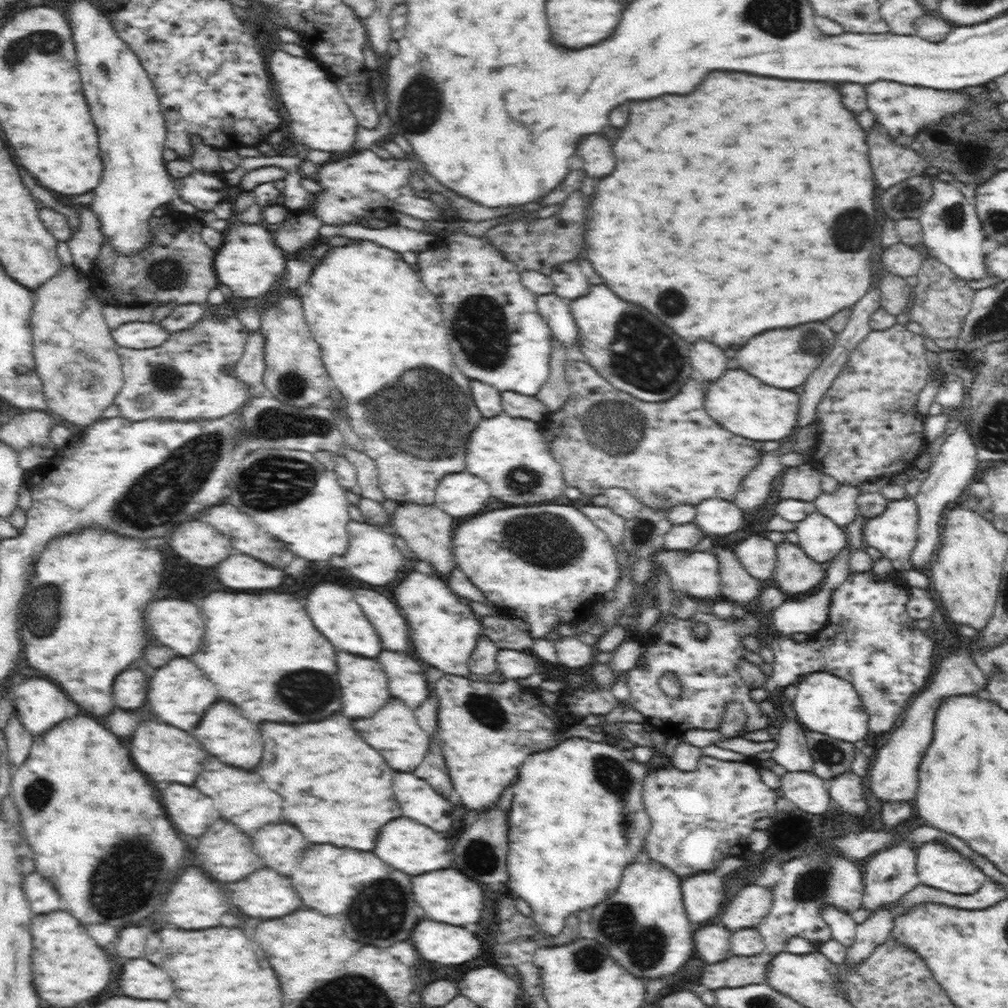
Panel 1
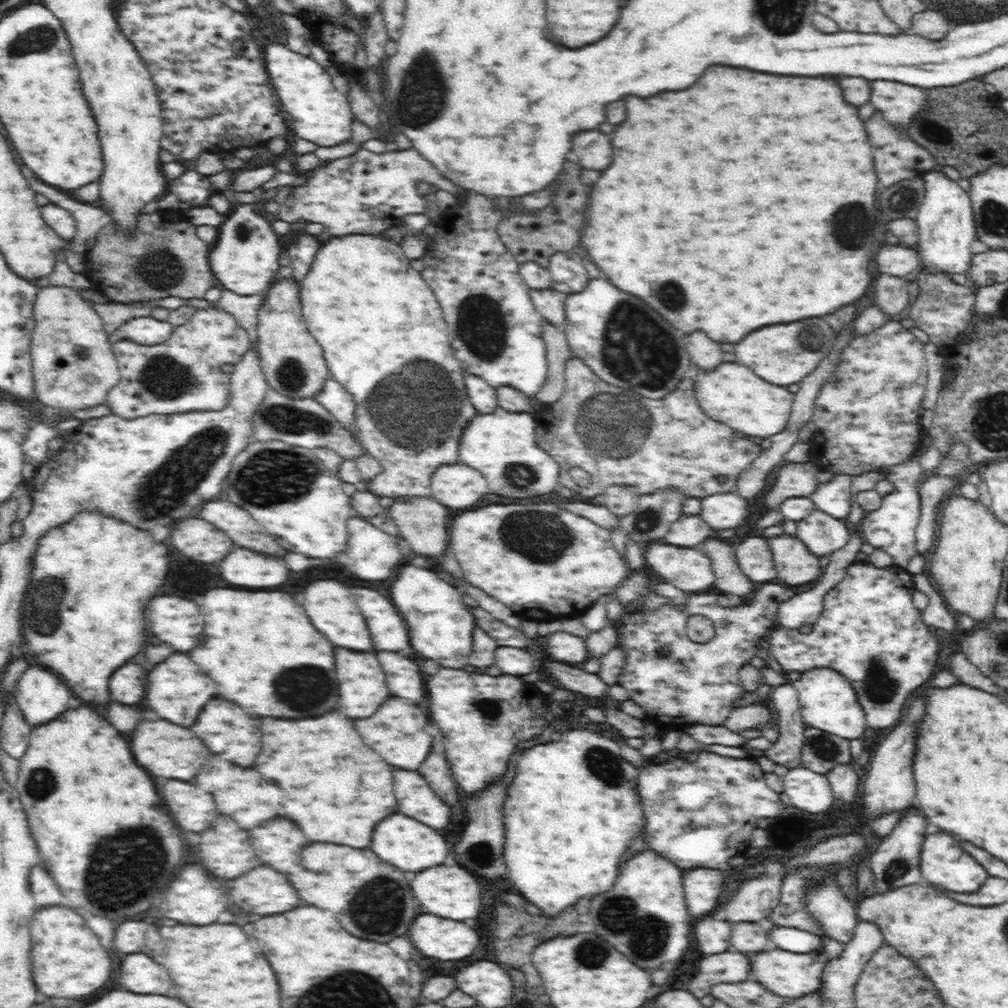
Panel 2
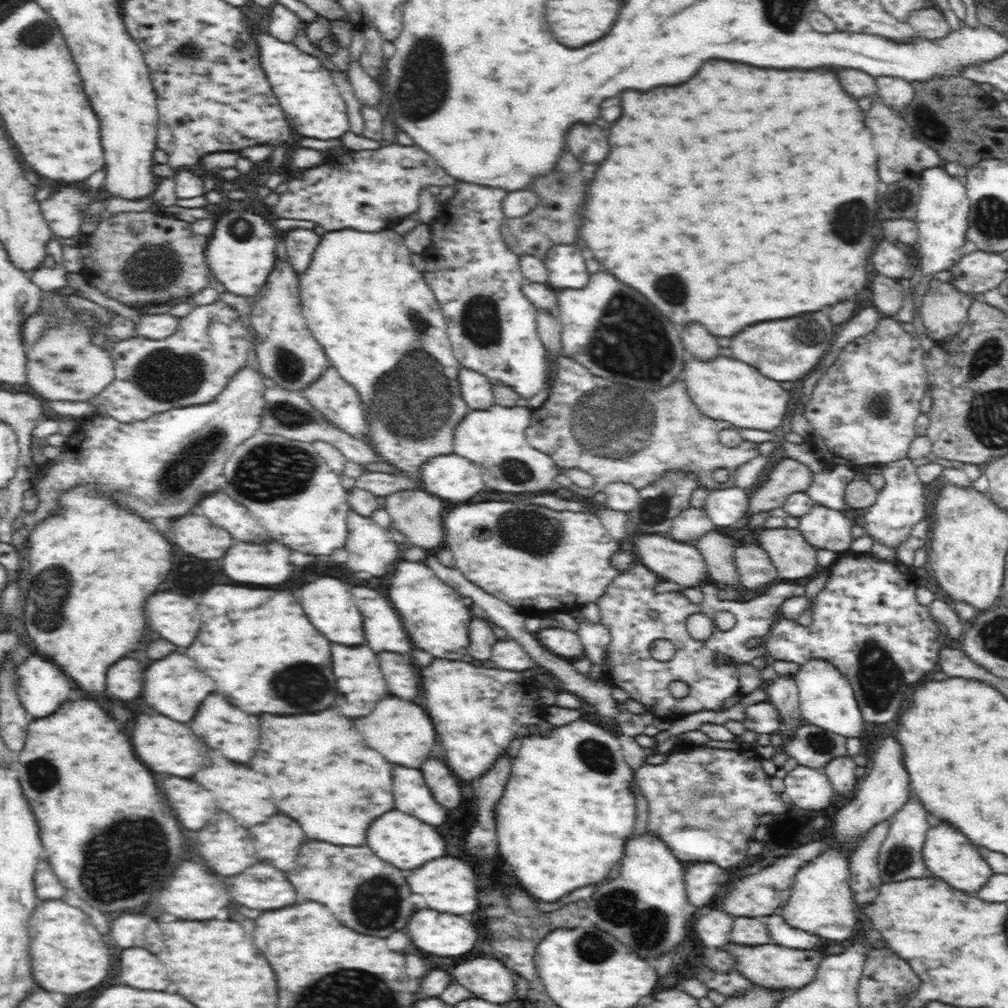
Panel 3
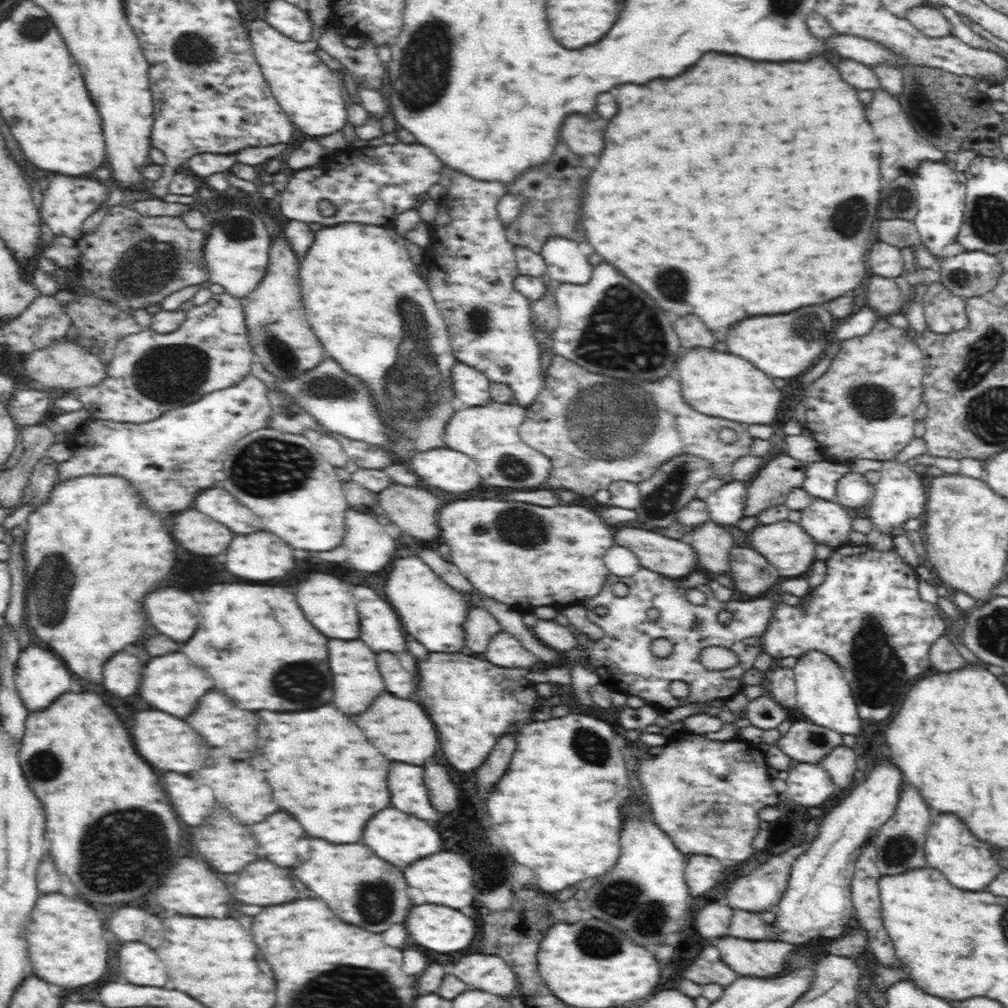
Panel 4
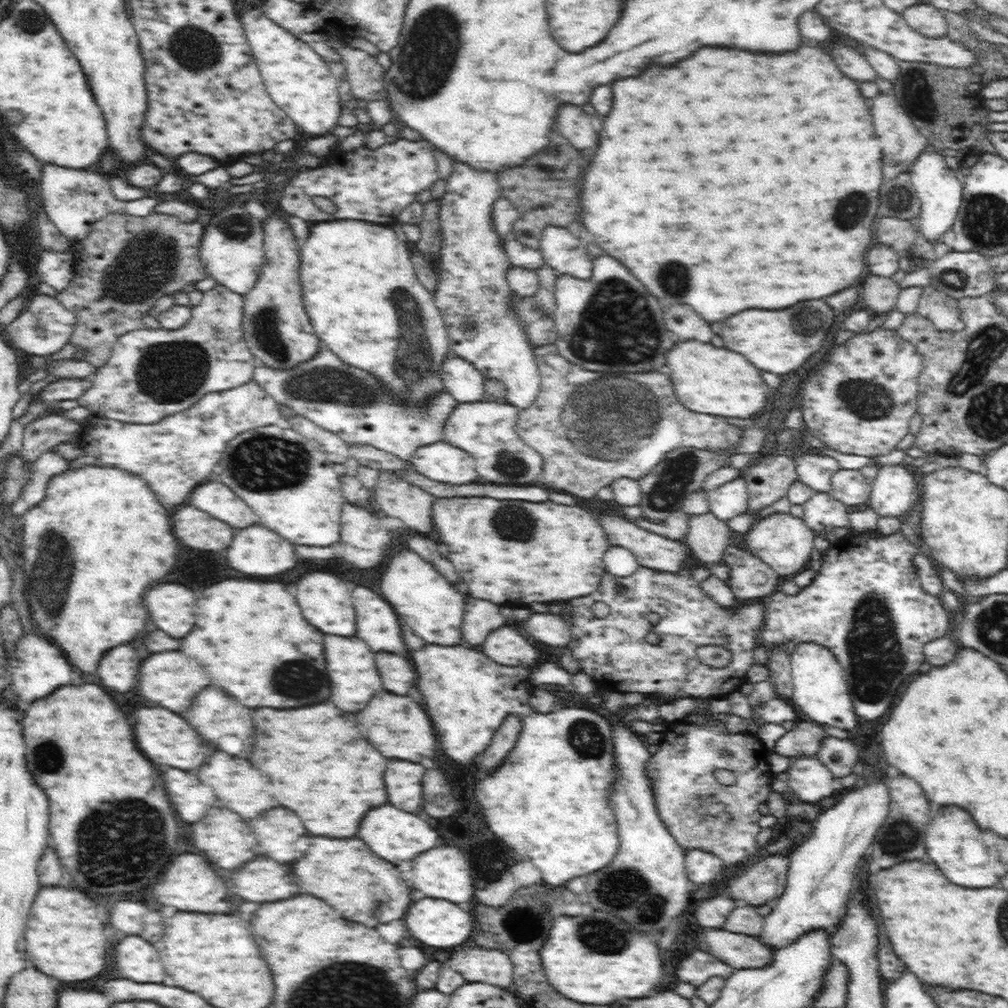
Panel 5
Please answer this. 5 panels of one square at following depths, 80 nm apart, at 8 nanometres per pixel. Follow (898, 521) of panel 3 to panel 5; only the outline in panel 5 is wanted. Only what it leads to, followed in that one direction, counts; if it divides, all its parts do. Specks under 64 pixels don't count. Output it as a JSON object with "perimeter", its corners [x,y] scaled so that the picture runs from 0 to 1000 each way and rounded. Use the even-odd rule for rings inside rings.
{"perimeter":[[[895,461],[873,462],[862,484],[860,499],[872,512],[897,512],[911,492],[909,476]]]}

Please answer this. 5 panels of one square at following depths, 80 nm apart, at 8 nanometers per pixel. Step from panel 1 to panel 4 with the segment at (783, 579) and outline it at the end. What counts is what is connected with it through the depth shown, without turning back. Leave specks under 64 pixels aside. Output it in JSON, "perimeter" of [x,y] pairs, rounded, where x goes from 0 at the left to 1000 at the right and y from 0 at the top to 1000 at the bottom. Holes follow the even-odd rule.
{"perimeter":[[[782,515],[768,518],[768,520],[754,520],[744,530],[746,545],[756,550],[758,554],[772,565],[774,571],[794,571],[800,565],[804,566],[806,554],[808,554],[808,542],[810,538],[803,532],[793,519]]]}

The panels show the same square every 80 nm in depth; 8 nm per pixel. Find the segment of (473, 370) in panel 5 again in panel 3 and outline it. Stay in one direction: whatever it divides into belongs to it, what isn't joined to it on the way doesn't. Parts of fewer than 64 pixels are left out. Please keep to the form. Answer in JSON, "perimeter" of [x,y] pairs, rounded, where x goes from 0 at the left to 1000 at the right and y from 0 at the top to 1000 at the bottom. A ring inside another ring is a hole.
{"perimeter":[[[457,364],[455,367],[456,390],[466,407],[482,407],[489,403],[488,382],[481,372]]]}

